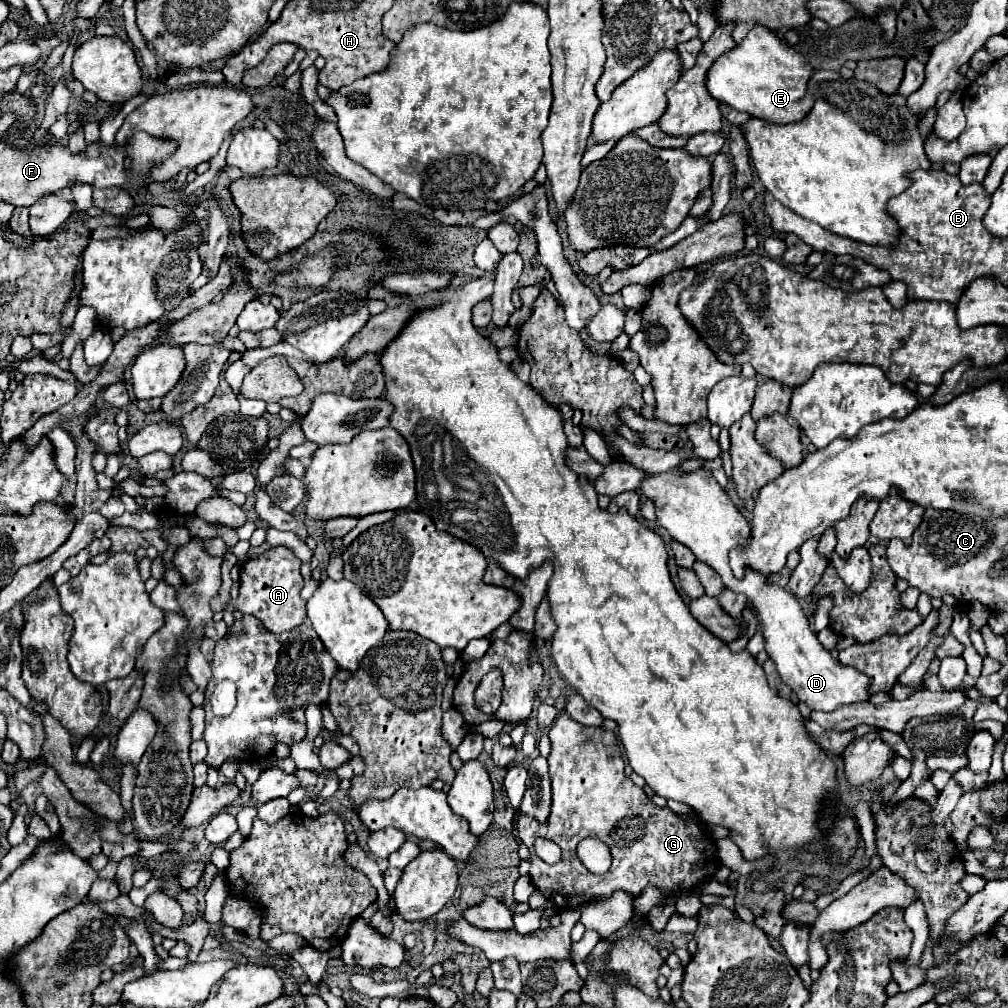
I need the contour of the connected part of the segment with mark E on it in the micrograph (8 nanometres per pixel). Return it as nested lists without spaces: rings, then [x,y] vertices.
[[[754,26],[736,50],[722,54],[714,62],[706,86],[716,100],[740,112],[748,112],[768,124],[788,124],[800,122],[814,106],[814,98],[806,92],[812,74],[814,68],[800,52],[782,42],[772,30]]]

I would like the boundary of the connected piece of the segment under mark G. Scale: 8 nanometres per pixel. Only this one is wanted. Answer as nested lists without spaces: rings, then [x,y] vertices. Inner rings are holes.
[[[562,712],[550,728],[550,742],[552,752],[548,756],[548,766],[552,776],[552,816],[548,818],[548,826],[540,826],[530,816],[518,812],[518,836],[528,846],[534,860],[538,858],[534,852],[536,838],[548,838],[562,848],[562,860],[556,864],[556,868],[548,866],[548,876],[530,876],[534,886],[544,894],[546,900],[566,910],[572,906],[580,906],[596,896],[610,896],[614,890],[626,890],[632,896],[638,896],[646,884],[654,884],[664,892],[664,896],[672,896],[678,894],[680,890],[692,890],[700,882],[704,882],[704,878],[714,876],[716,868],[720,866],[714,840],[712,842],[708,840],[708,834],[706,830],[702,832],[700,824],[696,822],[688,824],[670,808],[658,808],[644,794],[644,790],[638,788],[624,774],[626,760],[622,758],[622,748],[614,732],[594,726],[582,726],[576,720],[572,720],[566,712]],[[584,838],[600,838],[610,846],[612,868],[606,874],[602,876],[592,874],[576,856],[576,846]]]

